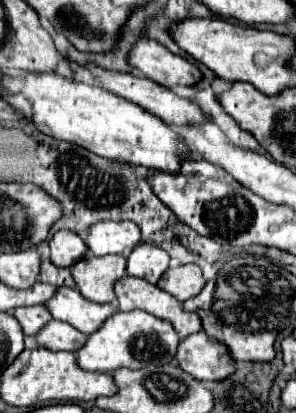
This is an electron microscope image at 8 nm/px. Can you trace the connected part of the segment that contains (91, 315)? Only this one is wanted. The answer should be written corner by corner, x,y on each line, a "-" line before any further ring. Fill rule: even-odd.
68,286
56,288
56,294
46,302
46,308
52,318
68,322
84,334
92,334
92,330
98,330
104,324
104,318
114,314
110,304
88,302
76,288

